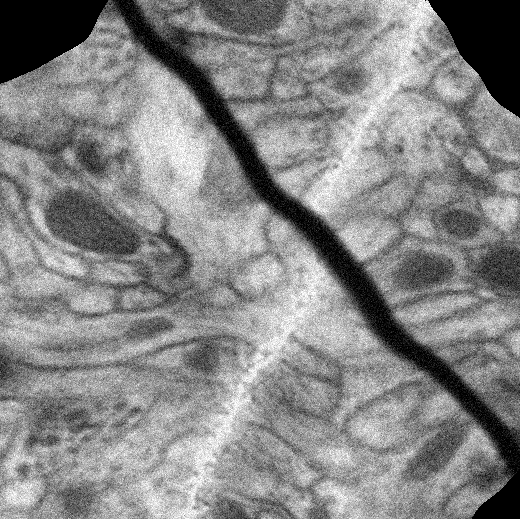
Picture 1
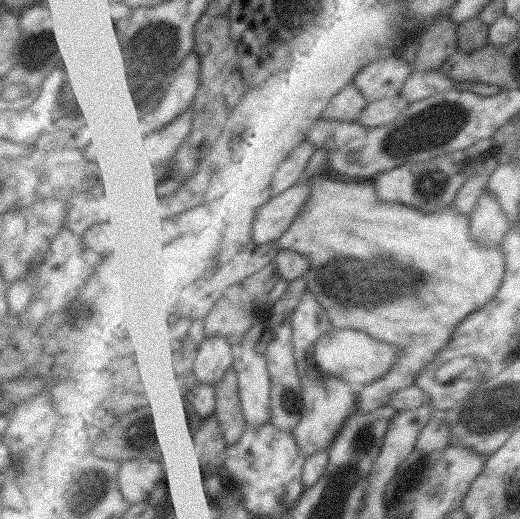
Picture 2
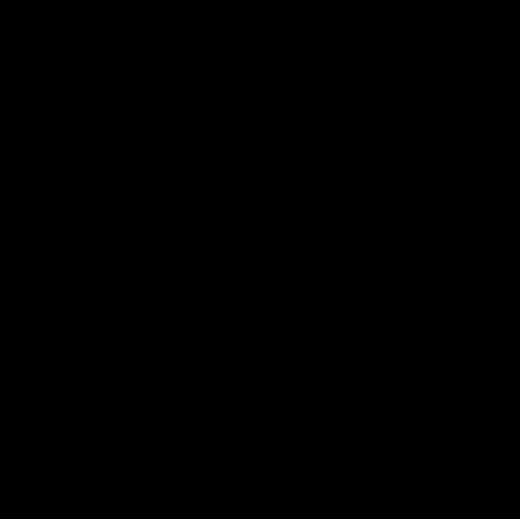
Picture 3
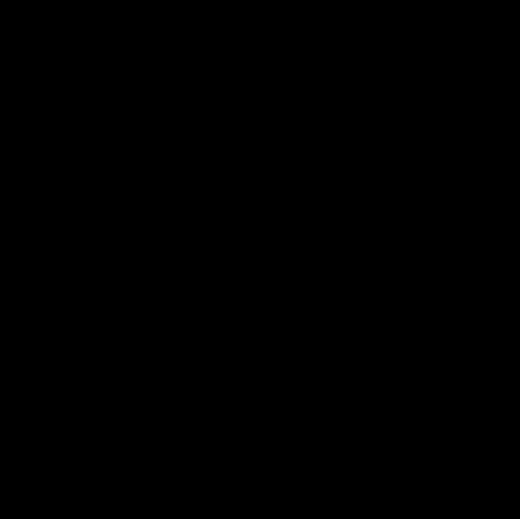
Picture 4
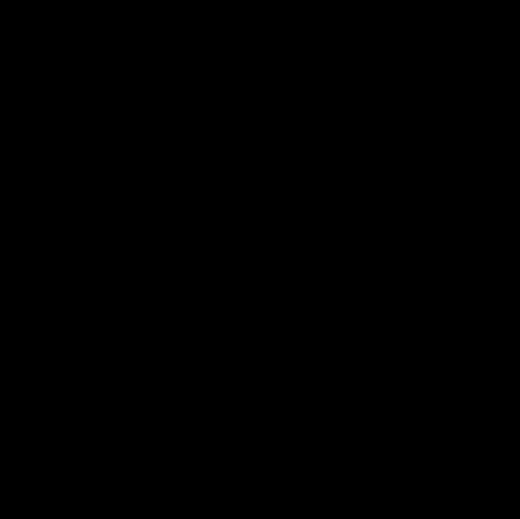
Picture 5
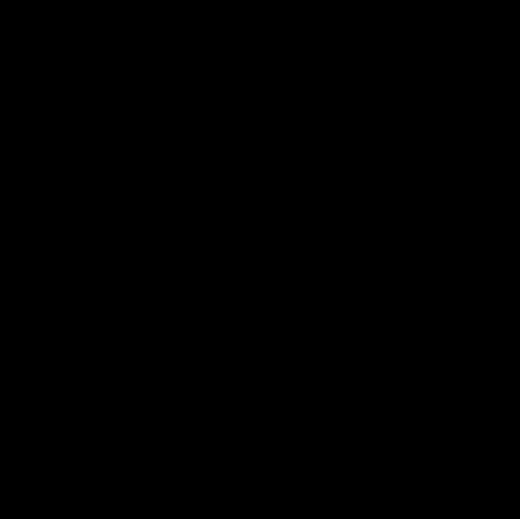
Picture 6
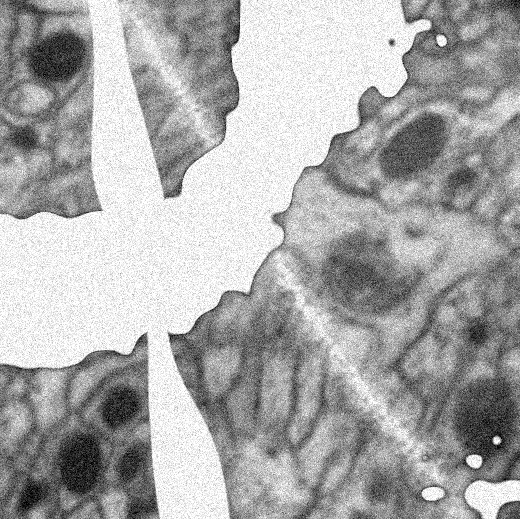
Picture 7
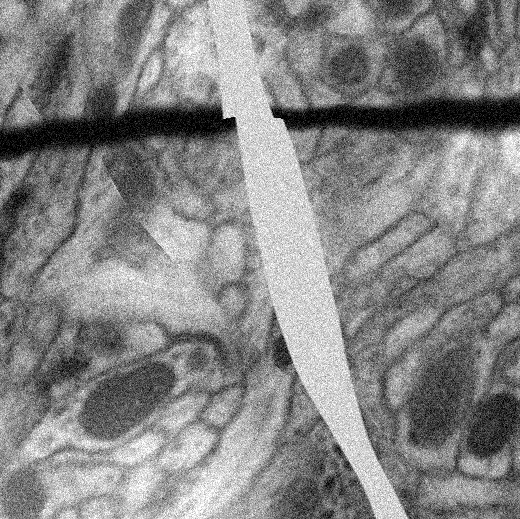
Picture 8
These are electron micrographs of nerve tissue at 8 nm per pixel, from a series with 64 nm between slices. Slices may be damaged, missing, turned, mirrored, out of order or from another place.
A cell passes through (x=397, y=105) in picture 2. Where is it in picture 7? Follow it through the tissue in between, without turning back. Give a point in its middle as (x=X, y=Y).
(x=359, y=142)

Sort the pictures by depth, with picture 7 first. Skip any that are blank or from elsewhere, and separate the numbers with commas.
7, 1, 8, 2

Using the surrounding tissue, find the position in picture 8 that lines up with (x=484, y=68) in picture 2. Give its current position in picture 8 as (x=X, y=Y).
(x=75, y=479)

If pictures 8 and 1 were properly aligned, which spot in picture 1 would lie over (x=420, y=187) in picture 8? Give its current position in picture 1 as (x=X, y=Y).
(x=365, y=347)

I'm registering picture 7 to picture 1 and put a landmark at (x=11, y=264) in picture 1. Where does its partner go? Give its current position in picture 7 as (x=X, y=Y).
(x=429, y=59)

